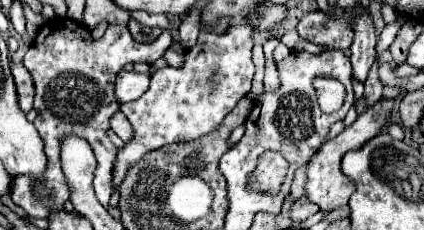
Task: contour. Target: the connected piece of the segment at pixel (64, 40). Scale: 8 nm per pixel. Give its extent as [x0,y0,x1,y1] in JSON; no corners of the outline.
[24,17,172,209]

